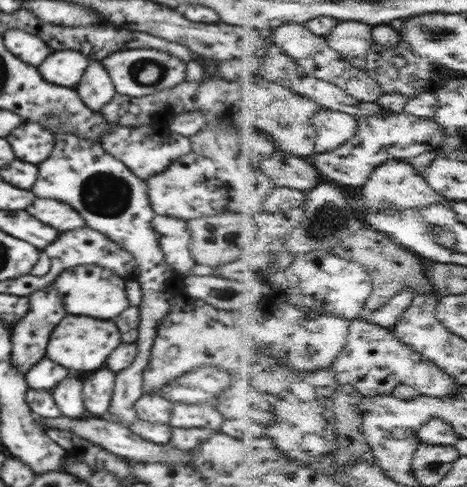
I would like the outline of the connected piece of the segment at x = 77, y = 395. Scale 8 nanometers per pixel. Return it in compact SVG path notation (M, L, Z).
M65 377L61 385L57 385L51 392L55 404L58 405L62 416L69 418L89 417L84 407L83 394L79 377Z

